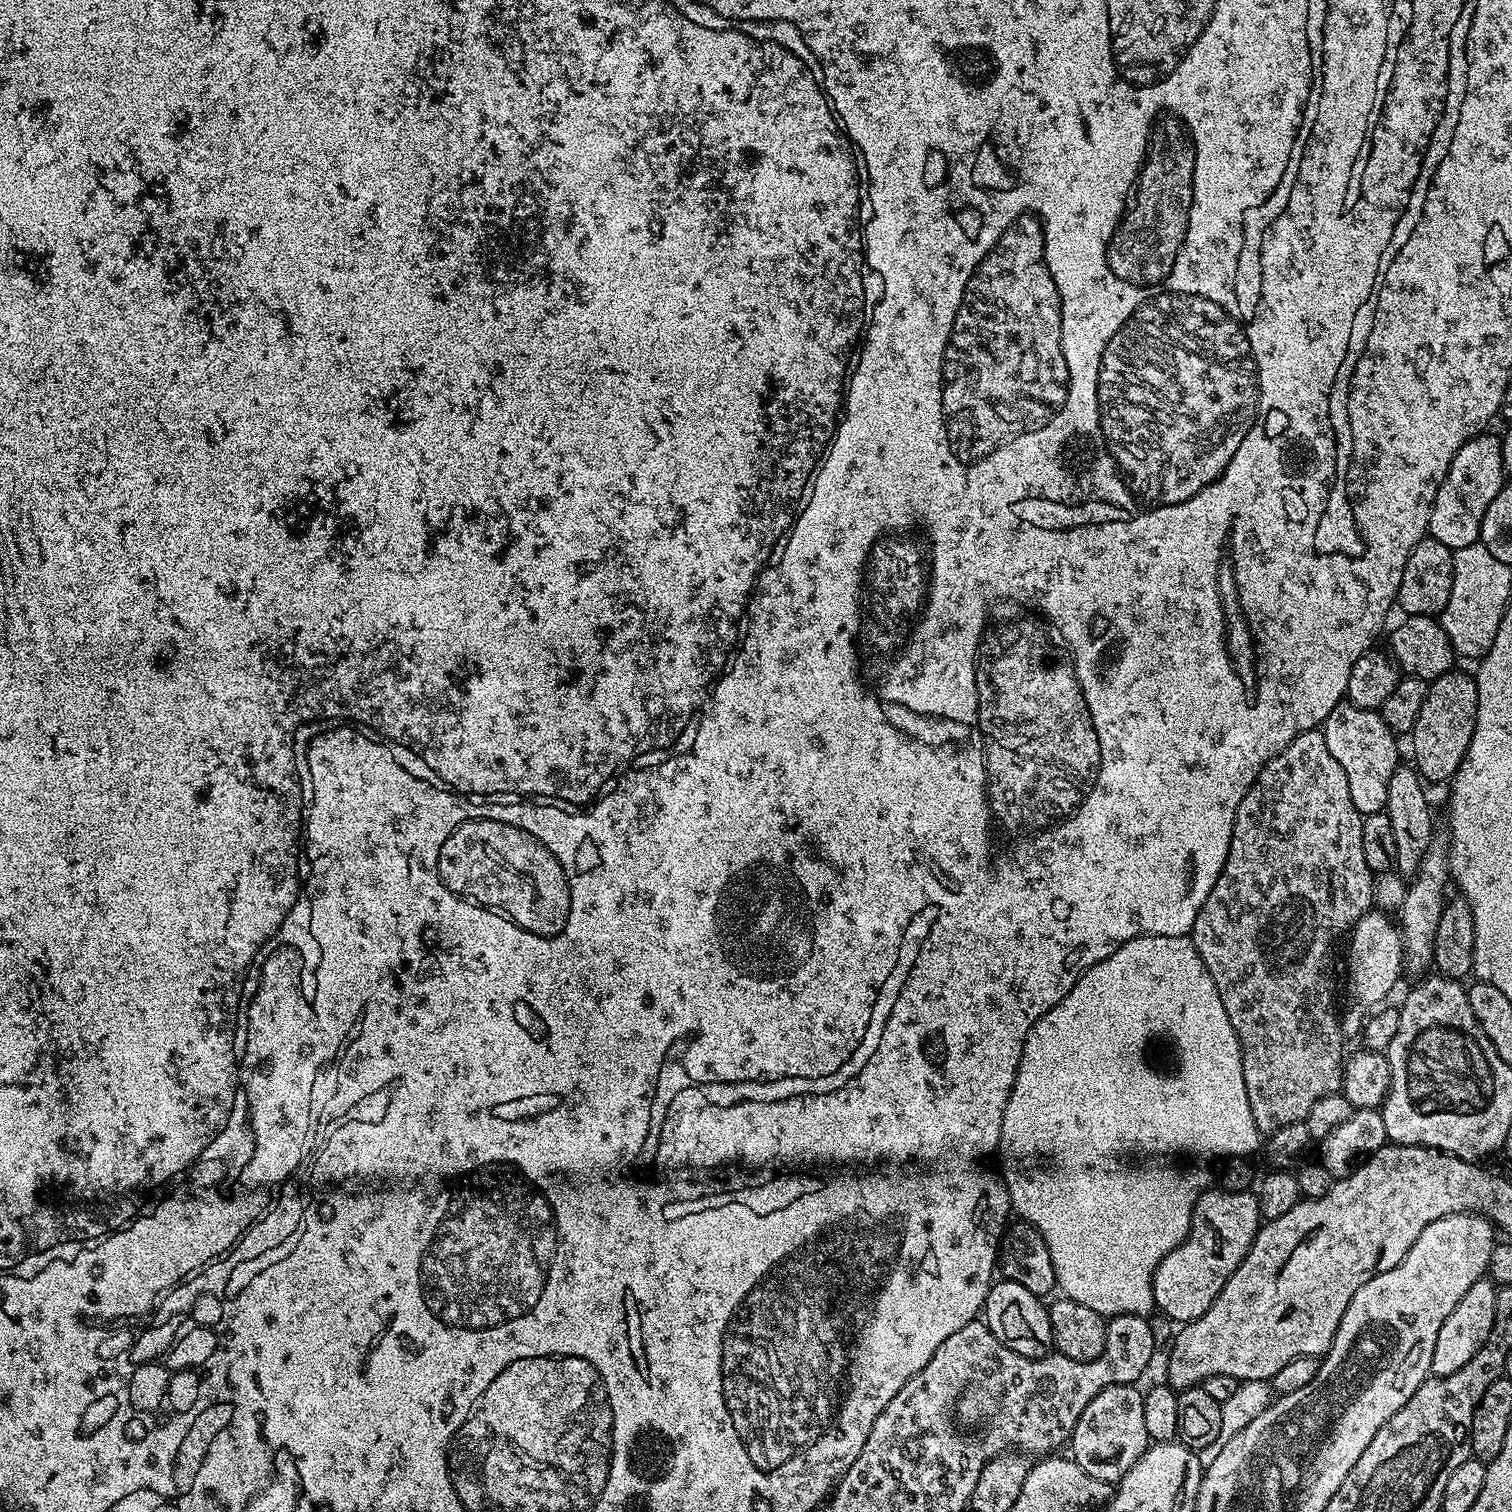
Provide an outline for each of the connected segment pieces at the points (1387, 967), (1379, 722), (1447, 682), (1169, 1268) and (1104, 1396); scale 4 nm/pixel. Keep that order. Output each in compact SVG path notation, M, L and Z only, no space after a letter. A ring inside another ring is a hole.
M1372 910L1357 922L1348 942L1348 986L1351 996L1362 1006L1375 1007L1394 988L1401 972L1404 972L1403 940L1397 925L1381 911Z
M1347 702L1330 710L1322 725L1322 731L1330 754L1334 754L1338 766L1346 770L1346 782L1350 782L1350 798L1354 798L1354 806L1361 816L1384 811L1390 774L1394 774L1394 770L1402 762L1400 748L1396 745L1397 733L1386 726L1379 711L1371 712Z
M1453 670L1442 674L1437 680L1431 681L1426 694L1426 702L1422 702L1422 710L1418 714L1418 722L1414 722L1410 733L1412 739L1412 756L1414 767L1421 777L1429 785L1440 784L1451 781L1456 775L1458 766L1466 754L1466 750L1472 741L1474 726L1476 725L1476 715L1480 709L1480 686L1475 679L1472 680L1464 672Z
M1219 1186L1209 1187L1194 1206L1187 1238L1156 1267L1152 1279L1156 1308L1173 1322L1196 1320L1206 1314L1230 1274L1246 1258L1261 1227L1260 1201L1251 1191L1225 1192Z
M1111 1384L1096 1395L1086 1410L1082 1410L1072 1431L1070 1456L1086 1474L1090 1474L1090 1478L1115 1485L1150 1447L1143 1405L1144 1394L1136 1390L1134 1384Z

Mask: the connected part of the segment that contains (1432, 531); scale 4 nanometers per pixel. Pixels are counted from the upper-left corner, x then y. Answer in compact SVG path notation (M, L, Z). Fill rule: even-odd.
M1488 435L1470 438L1470 442L1466 442L1458 454L1454 454L1454 462L1450 462L1450 470L1446 470L1442 486L1438 486L1438 494L1430 510L1428 535L1447 548L1455 550L1479 541L1482 518L1486 518L1490 502L1494 502L1494 498L1498 498L1504 489L1506 477L1502 466L1500 436Z

